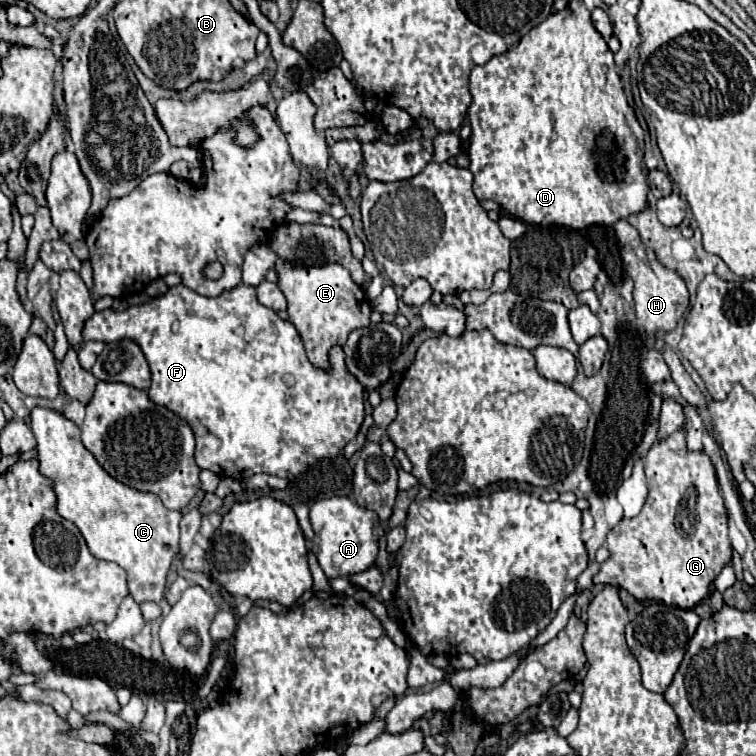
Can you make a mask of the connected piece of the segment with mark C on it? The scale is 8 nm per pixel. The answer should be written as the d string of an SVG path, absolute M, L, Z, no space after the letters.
M36 407L32 409L30 429L38 441L40 473L54 481L58 513L80 529L96 559L114 561L126 569L128 589L136 603L160 603L166 589L166 575L178 553L178 523L182 513L166 509L158 495L134 491L110 477L82 445L78 425L64 415Z

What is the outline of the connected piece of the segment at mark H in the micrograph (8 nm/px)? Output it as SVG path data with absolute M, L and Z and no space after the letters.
M620 219L614 225L614 229L622 247L622 261L624 261L626 273L634 281L634 301L636 301L634 327L638 331L658 331L658 333L672 331L690 303L690 295L684 279L676 271L670 271L668 267L662 267L662 263L658 263L658 257L654 255L654 251L650 251L650 247L642 243L638 231L634 231L634 227L626 219Z

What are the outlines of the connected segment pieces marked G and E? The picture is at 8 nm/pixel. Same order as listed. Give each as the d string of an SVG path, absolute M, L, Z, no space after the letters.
M680 427L668 437L660 437L650 451L644 455L644 471L648 479L648 499L640 515L632 519L622 519L608 533L610 559L602 563L594 583L618 585L632 593L638 601L658 599L668 605L682 609L696 607L708 593L712 581L718 577L722 567L732 557L732 547L728 539L728 517L714 467L706 451L688 451L686 447L686 427Z
M278 259L274 269L278 273L278 287L288 299L290 323L296 325L310 363L322 371L328 371L330 369L328 351L334 345L346 343L350 331L358 327L366 327L370 323L372 305L364 289L356 285L350 273L346 271L346 267L338 263L302 267L302 265L294 265L292 261Z

